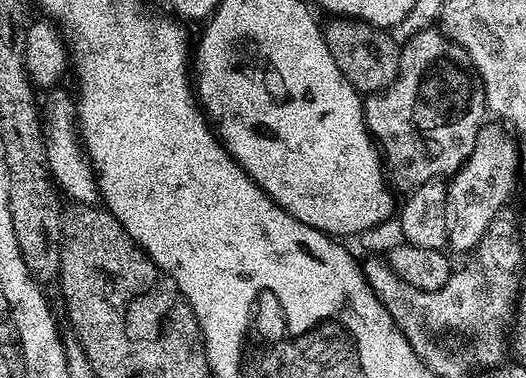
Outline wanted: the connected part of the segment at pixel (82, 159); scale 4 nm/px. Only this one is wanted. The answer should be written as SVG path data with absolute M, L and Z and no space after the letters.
M57 85L46 92L45 105L41 107L41 121L45 140L45 158L52 180L60 190L81 205L91 205L98 200L98 180L91 167L91 161L84 151L77 132L74 98L63 86Z

